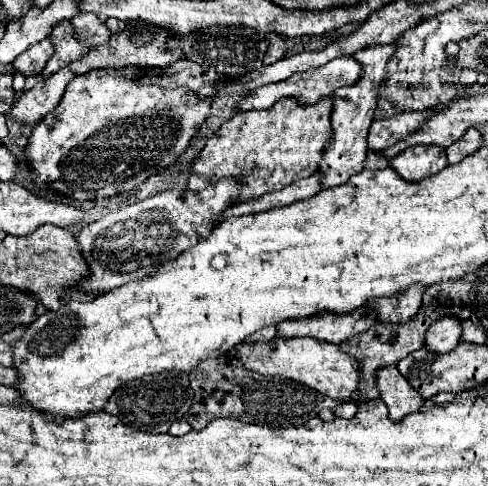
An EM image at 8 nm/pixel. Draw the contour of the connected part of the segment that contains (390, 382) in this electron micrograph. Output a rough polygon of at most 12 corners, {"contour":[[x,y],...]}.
{"contour":[[395,365],[377,371],[377,389],[399,421],[423,405]]}

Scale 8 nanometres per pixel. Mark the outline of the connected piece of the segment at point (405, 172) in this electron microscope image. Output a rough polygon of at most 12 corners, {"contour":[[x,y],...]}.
{"contour":[[415,145],[389,161],[407,181],[419,181],[447,167],[447,153]]}

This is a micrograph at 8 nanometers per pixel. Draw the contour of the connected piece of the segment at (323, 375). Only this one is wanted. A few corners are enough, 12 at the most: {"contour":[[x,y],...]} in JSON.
{"contour":[[311,339],[245,343],[251,371],[281,375],[347,401],[359,363]]}

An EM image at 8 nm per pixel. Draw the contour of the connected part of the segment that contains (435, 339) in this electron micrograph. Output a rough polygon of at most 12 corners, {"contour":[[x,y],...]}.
{"contour":[[443,315],[429,327],[425,345],[449,353],[461,341],[461,319]]}

